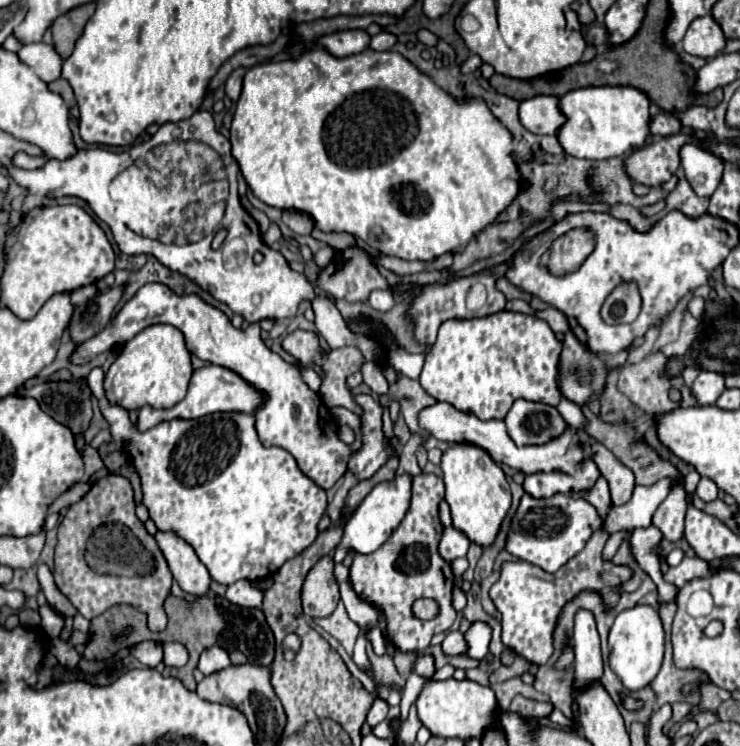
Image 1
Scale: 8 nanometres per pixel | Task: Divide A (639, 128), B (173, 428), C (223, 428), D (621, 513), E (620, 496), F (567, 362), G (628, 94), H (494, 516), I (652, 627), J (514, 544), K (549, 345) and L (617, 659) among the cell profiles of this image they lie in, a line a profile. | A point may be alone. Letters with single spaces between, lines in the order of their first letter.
A G
B C
D
E
F
H
I L
J
K

